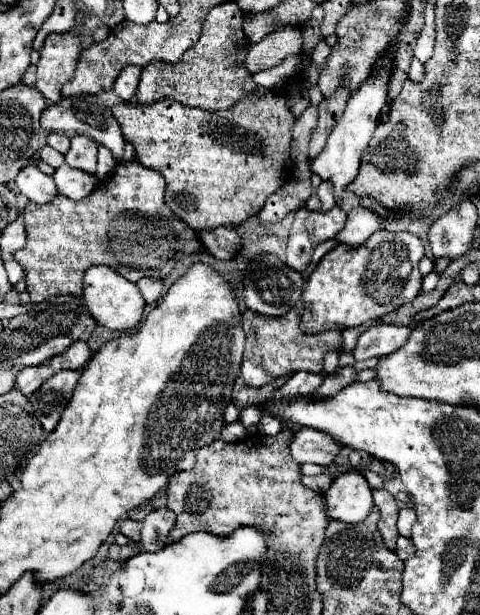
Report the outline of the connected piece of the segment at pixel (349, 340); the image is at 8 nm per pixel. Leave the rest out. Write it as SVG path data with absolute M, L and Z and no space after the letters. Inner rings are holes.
M357 326L357 328L347 328L343 330L343 350L351 352L355 348L355 342L357 342L357 336L365 330L367 326Z

